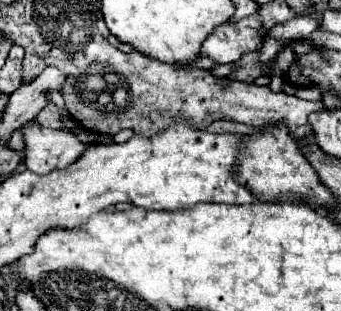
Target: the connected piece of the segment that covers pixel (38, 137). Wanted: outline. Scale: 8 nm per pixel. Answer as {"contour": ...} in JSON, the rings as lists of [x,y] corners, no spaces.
{"contour":[[[28,123],[24,129],[24,141],[26,169],[38,175],[72,165],[90,147],[90,143],[82,143],[72,131],[42,129],[34,127],[34,123]]]}

